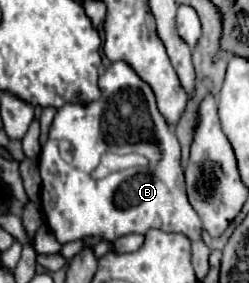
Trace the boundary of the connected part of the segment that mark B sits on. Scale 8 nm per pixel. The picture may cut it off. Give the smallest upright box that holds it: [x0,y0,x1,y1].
[39,62,201,244]

